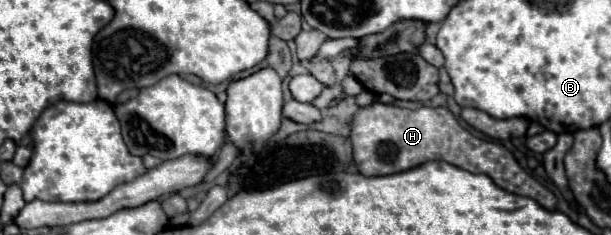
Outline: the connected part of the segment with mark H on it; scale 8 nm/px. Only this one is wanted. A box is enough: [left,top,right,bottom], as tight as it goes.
[353,102,557,210]

